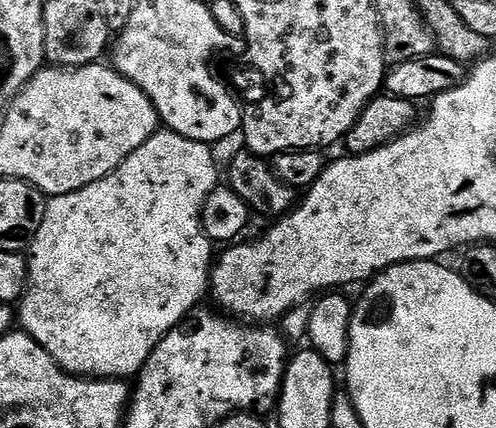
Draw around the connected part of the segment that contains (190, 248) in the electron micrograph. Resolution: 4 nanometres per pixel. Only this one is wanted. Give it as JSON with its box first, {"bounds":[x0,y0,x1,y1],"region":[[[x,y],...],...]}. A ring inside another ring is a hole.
{"bounds":[17,130,221,380],"region":[[[160,130],[145,142],[145,146],[137,146],[113,174],[101,178],[101,182],[93,182],[81,190],[73,190],[73,194],[61,194],[50,197],[47,201],[45,218],[41,222],[41,230],[37,230],[37,238],[31,243],[27,265],[29,278],[27,288],[23,291],[23,299],[17,304],[17,320],[22,331],[44,349],[66,372],[73,376],[98,378],[100,380],[127,380],[138,377],[145,366],[149,354],[184,320],[188,319],[200,307],[199,304],[209,292],[211,269],[213,267],[213,245],[201,226],[201,210],[205,206],[205,198],[214,188],[220,187],[221,168],[215,165],[212,145],[193,142],[189,138],[181,138],[181,134]]]}

